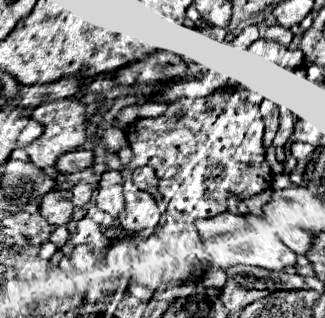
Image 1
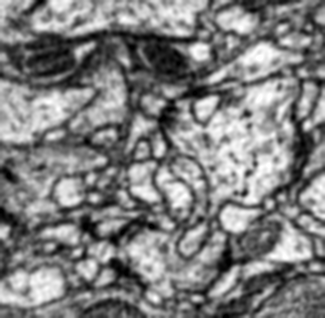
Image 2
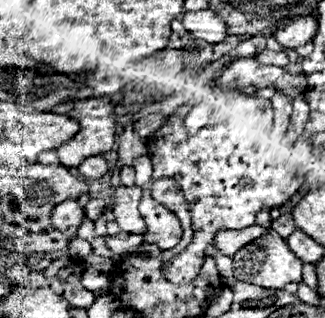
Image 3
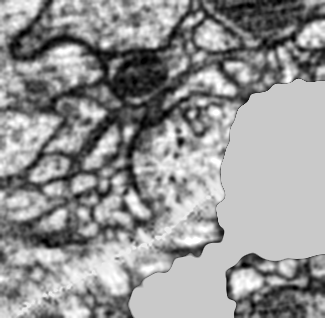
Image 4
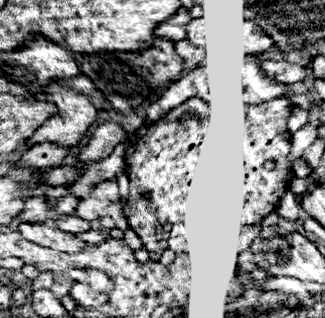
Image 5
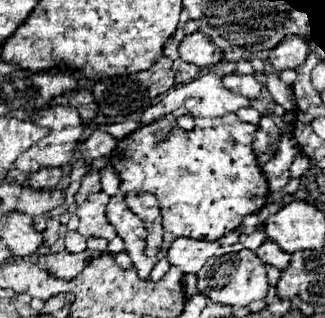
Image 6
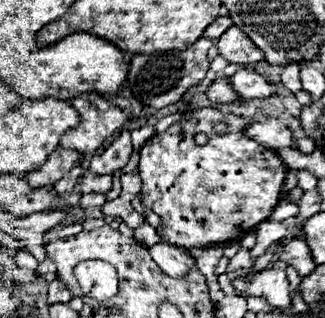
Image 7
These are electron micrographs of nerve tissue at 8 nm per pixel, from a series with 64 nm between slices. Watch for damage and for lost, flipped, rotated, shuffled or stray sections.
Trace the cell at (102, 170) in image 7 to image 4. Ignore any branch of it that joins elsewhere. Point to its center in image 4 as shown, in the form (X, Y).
(108, 144)

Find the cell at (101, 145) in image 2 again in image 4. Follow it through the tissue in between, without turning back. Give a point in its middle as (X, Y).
(49, 167)

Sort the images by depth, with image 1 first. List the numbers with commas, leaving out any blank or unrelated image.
1, 3, 2, 6, 5, 4, 7

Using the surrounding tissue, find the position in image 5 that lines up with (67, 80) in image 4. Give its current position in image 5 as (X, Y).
(46, 69)

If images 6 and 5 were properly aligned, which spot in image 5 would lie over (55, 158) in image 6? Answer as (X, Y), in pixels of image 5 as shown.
(68, 139)

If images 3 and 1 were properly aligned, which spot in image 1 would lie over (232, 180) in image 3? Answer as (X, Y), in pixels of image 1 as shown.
(204, 173)

